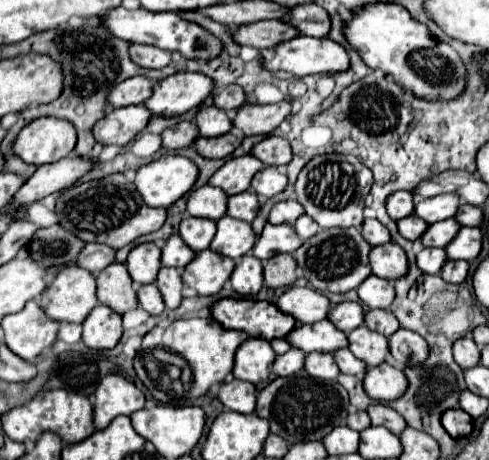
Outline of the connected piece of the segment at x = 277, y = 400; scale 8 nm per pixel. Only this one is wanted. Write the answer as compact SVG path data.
M301 370L269 382L257 396L255 412L269 420L273 434L285 438L289 444L295 444L305 440L321 440L335 426L345 424L349 414L349 398L347 390L335 380L319 380Z

